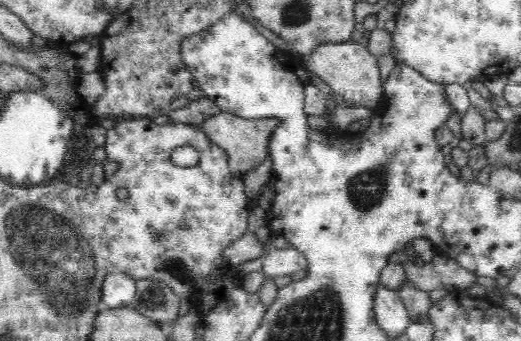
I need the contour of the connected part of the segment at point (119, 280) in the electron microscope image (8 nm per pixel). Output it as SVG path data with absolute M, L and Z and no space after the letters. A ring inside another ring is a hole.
M117 272L107 275L101 287L102 307L113 309L129 306L136 296L136 280L133 276Z

